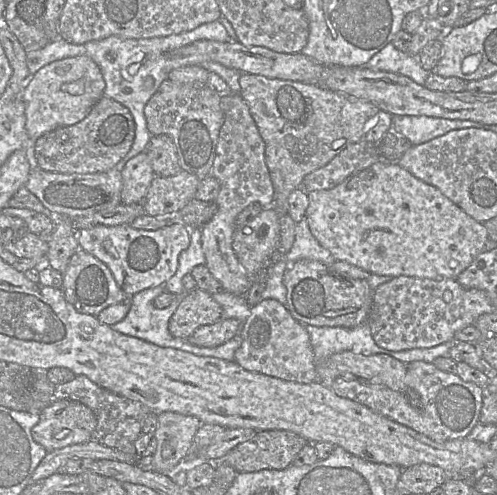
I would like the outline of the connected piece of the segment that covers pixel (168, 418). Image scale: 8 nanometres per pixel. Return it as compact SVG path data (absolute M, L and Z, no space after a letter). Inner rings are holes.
M175 412L158 414L158 426L153 434L156 450L147 460L148 467L161 474L174 470L188 456L201 425L201 421L195 416Z

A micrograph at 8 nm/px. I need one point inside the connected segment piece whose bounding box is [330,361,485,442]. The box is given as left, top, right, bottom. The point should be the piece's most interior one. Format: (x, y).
(441, 406)

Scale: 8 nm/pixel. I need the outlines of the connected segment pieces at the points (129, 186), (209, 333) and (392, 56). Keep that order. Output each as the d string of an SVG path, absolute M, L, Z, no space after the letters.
M146 152L130 159L121 170L122 204L142 203L152 180L156 177Z
M220 319L214 324L199 327L188 340L195 346L216 347L238 336L241 325L237 319Z
M391 42L376 53L366 64L373 70L398 73L423 85L430 72L425 70L416 57L398 50Z

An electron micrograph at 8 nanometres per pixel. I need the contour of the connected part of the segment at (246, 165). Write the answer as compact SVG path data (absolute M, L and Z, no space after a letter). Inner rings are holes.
M225 93L220 99L224 120L219 131L210 175L217 179L220 191L215 200L217 212L200 228L205 266L221 283L223 290L245 296L252 278L241 266L232 247L237 215L252 203L269 207L275 201L275 189L265 162L265 143L240 94Z

